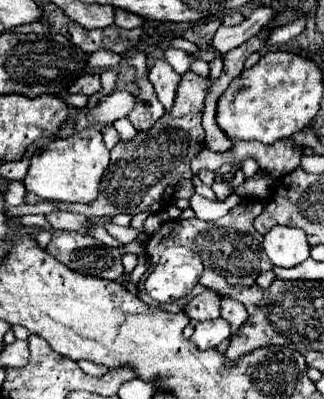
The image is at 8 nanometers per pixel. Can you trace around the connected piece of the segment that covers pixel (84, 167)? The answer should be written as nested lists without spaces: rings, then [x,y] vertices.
[[[83,129],[67,139],[55,139],[41,149],[41,155],[31,157],[29,171],[23,179],[27,193],[33,193],[45,201],[63,203],[91,203],[99,195],[99,183],[109,165],[109,151],[103,137],[95,129]]]

